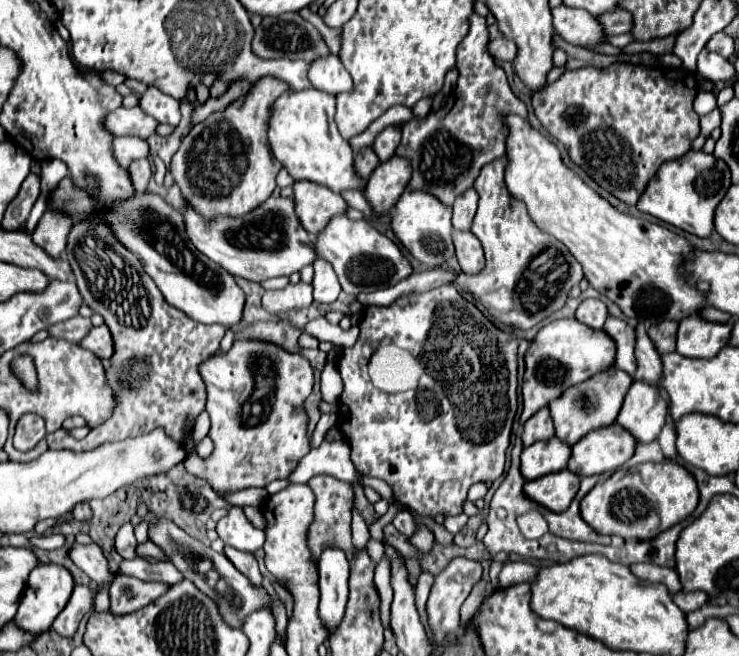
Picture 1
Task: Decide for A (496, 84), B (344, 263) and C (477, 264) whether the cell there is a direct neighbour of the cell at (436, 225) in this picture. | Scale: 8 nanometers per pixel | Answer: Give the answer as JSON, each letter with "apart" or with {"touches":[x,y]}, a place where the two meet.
{"A":{"touches":[430,194]},"B":{"touches":[400,246]},"C":{"touches":[452,242]}}

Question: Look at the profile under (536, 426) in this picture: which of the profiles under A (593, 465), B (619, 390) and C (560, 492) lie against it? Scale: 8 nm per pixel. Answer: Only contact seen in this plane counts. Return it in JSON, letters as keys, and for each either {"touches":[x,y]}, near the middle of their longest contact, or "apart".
{"A":"apart","B":{"touches":[552,420]},"C":"apart"}

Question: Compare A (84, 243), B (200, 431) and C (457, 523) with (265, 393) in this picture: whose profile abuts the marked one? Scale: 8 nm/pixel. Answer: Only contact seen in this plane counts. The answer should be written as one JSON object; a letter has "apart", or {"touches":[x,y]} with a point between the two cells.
{"A":{"touches":[202,378]},"B":{"touches":[210,420]},"C":"apart"}

